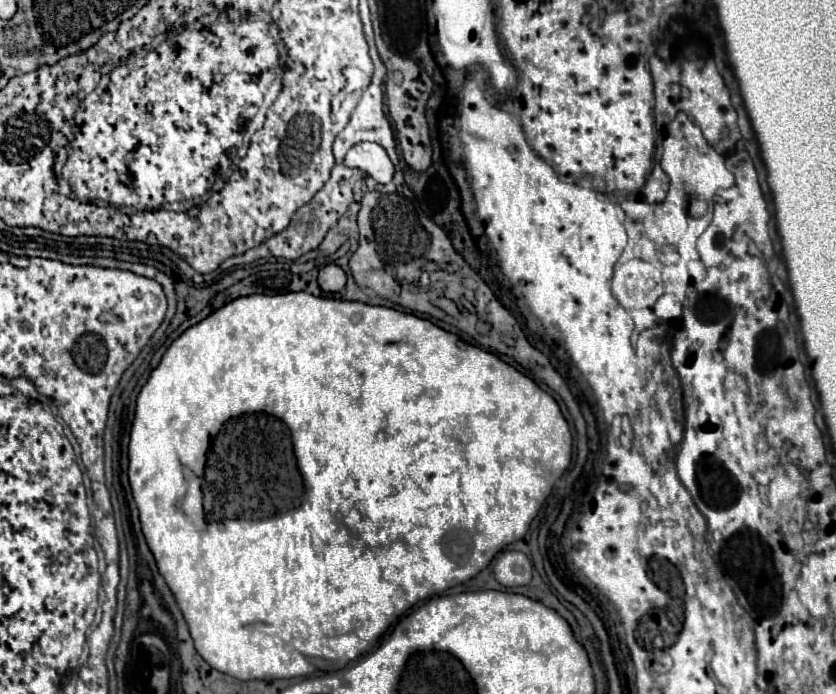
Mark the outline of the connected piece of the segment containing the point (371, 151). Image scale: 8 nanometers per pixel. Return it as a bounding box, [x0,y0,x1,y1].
[347,143,393,185]

